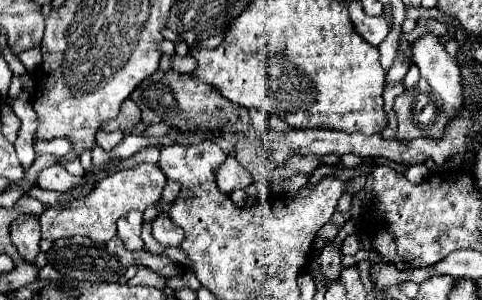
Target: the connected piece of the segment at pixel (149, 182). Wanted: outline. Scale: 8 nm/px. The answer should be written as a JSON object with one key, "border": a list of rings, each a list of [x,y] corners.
{"border":[[[141,163],[131,169],[107,175],[99,183],[95,183],[89,195],[85,195],[83,199],[73,199],[69,207],[57,207],[57,205],[45,207],[39,217],[41,237],[59,239],[59,237],[83,235],[83,237],[93,239],[95,243],[105,243],[105,239],[111,239],[113,235],[117,235],[115,223],[121,215],[129,213],[131,209],[145,211],[149,205],[159,201],[163,187],[165,187],[165,175],[153,163]]]}

